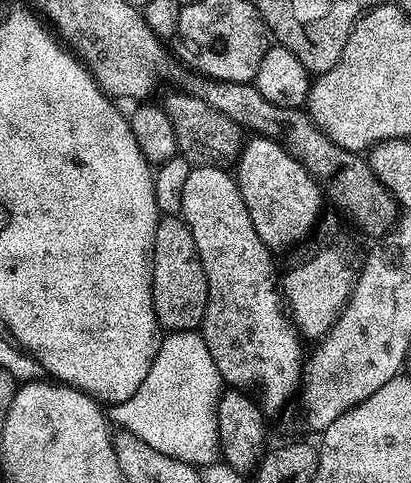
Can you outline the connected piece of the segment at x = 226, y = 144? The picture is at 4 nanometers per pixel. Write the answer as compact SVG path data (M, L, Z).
M176 93L163 102L163 108L171 120L171 128L175 128L178 155L193 166L232 167L241 156L243 145L241 127L235 124L235 120L223 116L223 112L211 108L211 104L199 100L193 94Z

